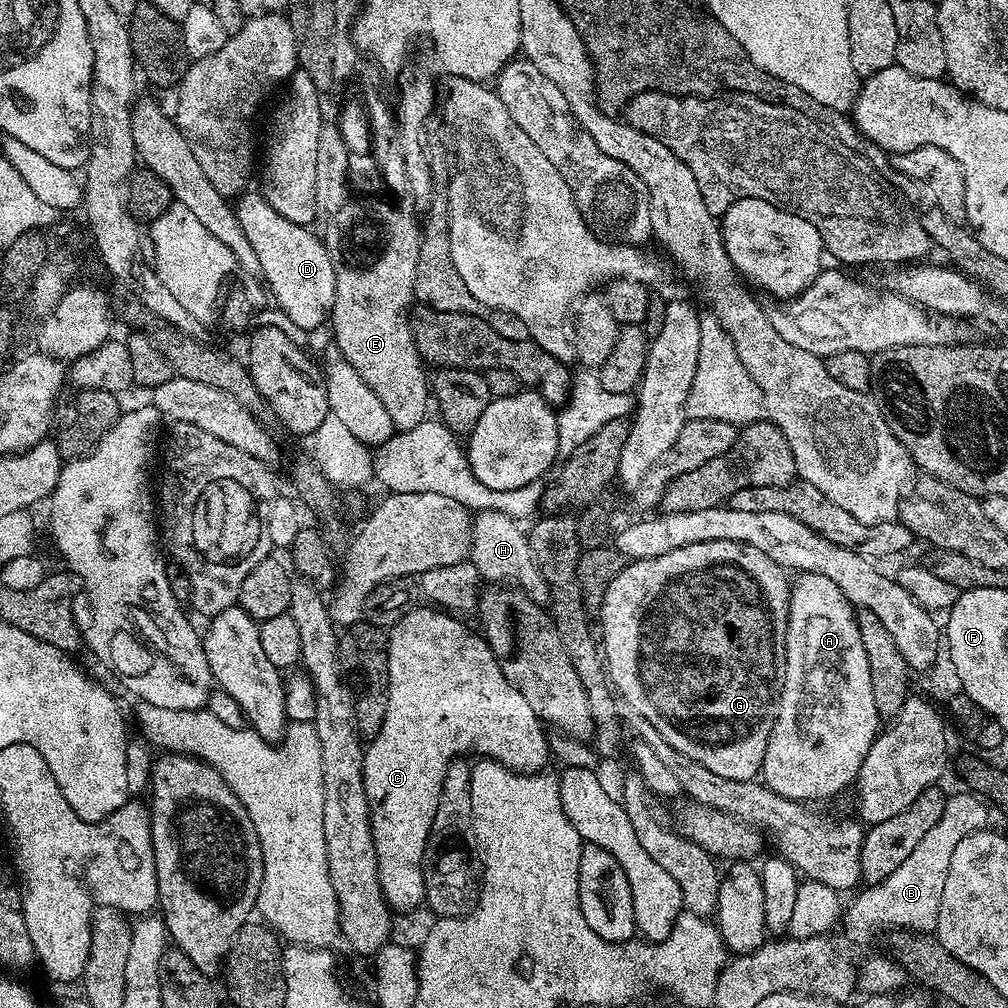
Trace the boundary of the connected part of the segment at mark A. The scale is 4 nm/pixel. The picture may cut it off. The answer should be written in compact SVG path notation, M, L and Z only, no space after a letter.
M801 572L796 578L788 593L786 666L774 705L776 721L770 730L770 742L766 742L762 780L774 794L782 794L782 798L816 802L812 800L836 796L843 788L851 789L857 783L863 759L876 740L882 721L870 691L870 662L866 662L854 606L822 574Z

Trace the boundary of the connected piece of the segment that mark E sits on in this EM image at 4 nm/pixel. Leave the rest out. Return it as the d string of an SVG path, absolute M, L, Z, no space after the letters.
M395 199L394 202L389 203L387 207L388 228L392 228L392 244L387 243L385 248L380 250L375 259L371 261L372 272L348 272L348 276L344 276L344 280L336 280L336 297L334 298L334 306L330 313L330 328L332 324L332 332L336 335L333 336L334 343L342 350L346 362L350 362L350 366L354 366L354 370L358 370L358 374L364 379L366 386L370 386L370 390L374 390L374 394L378 394L382 406L386 406L386 414L390 414L393 429L404 432L422 423L430 412L430 376L424 373L424 371L426 371L426 365L420 358L420 351L416 349L416 339L412 333L410 307L408 308L408 303L413 303L416 294L416 271L418 270L418 250L420 249L422 224L418 217L411 212L409 203L406 200Z

